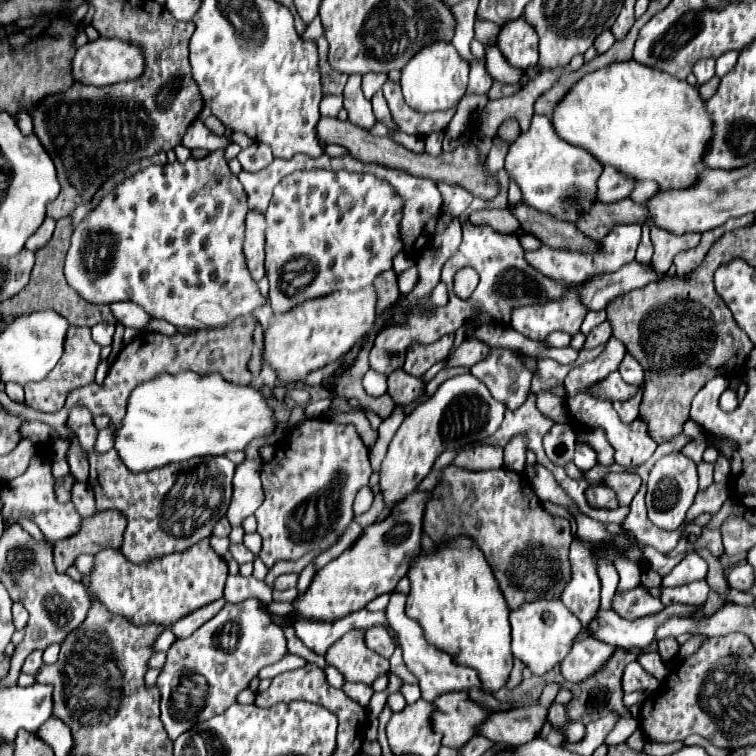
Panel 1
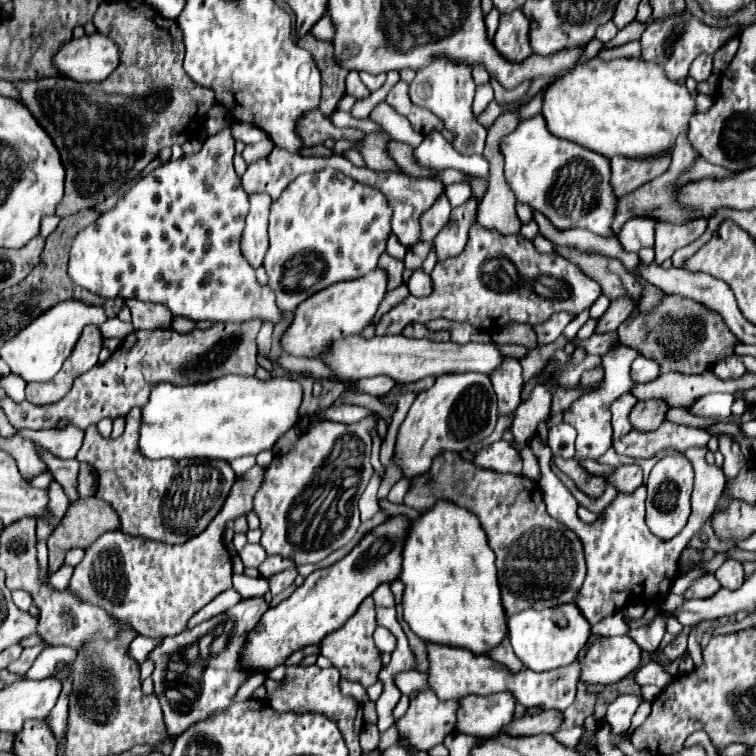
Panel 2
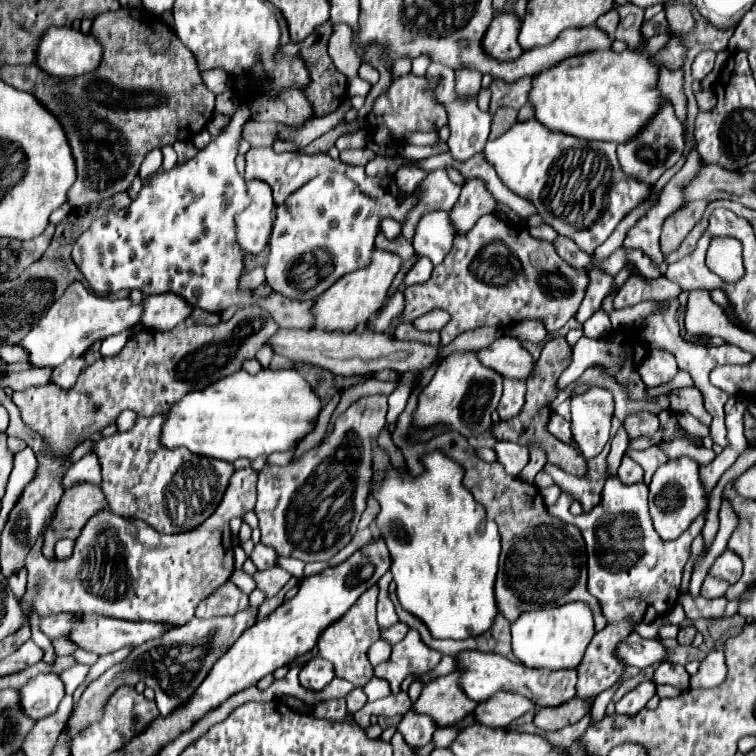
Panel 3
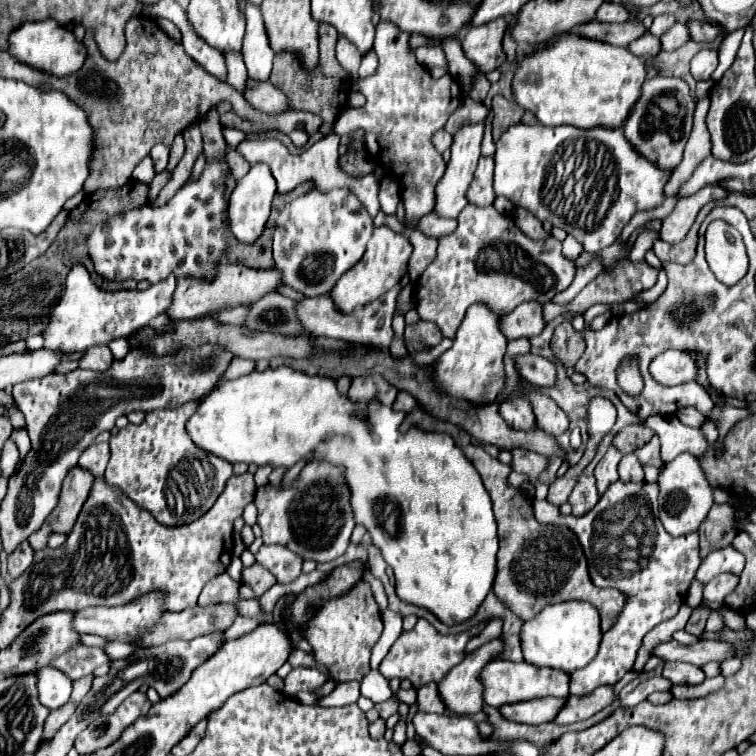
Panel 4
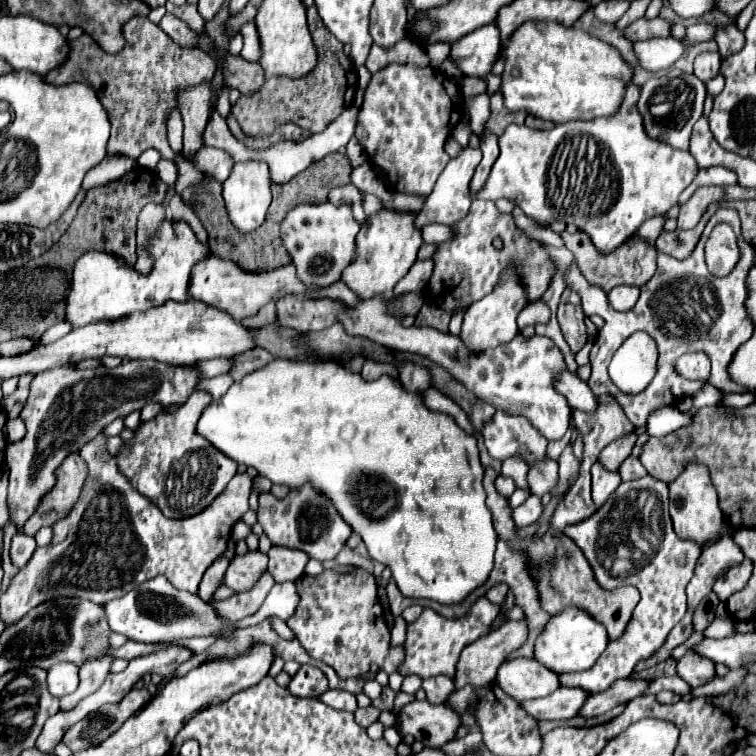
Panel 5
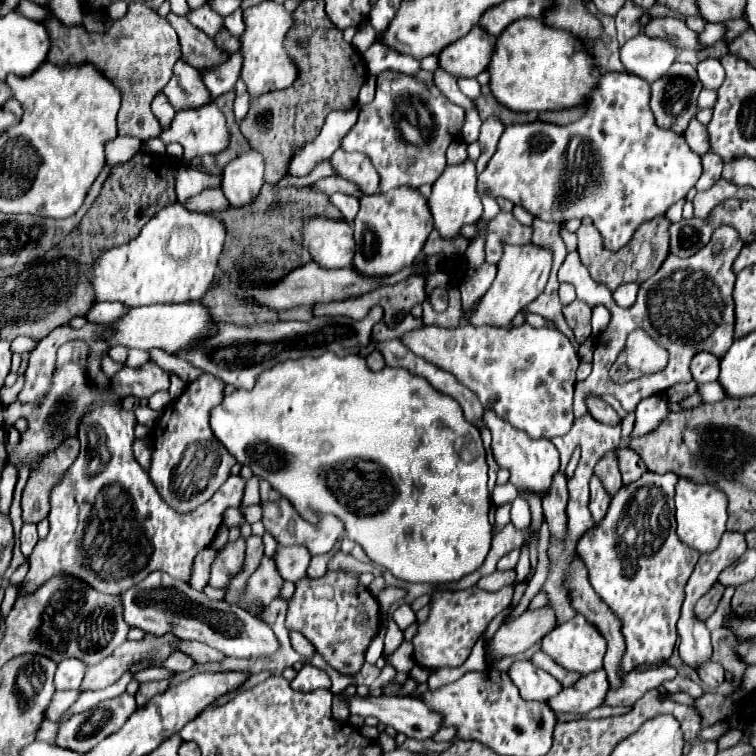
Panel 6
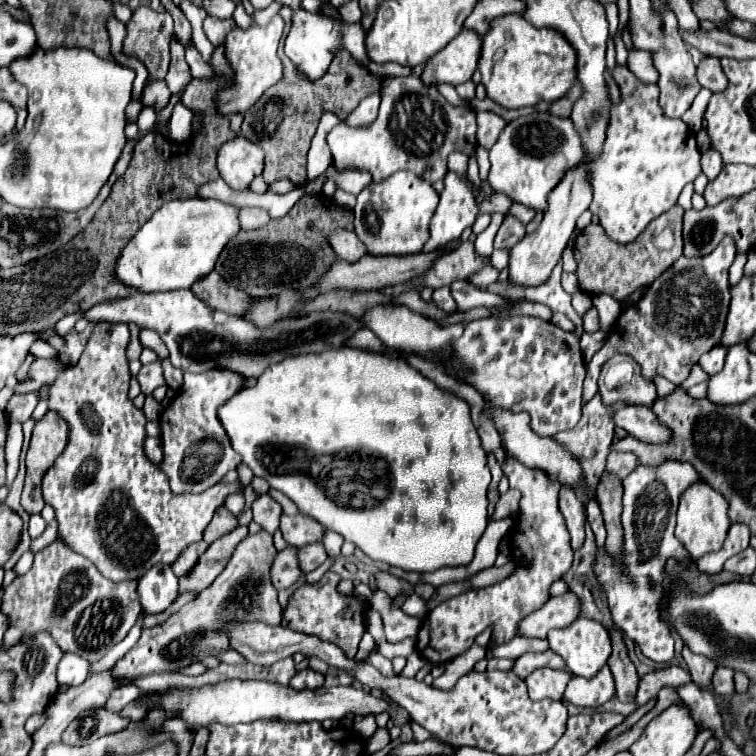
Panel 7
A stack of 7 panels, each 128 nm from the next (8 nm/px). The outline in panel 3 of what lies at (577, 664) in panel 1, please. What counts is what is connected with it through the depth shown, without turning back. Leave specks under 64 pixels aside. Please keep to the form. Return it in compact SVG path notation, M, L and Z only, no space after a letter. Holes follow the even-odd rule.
M636 634L620 644L620 658L624 658L628 666L646 668L668 660L668 650L660 640L646 640Z

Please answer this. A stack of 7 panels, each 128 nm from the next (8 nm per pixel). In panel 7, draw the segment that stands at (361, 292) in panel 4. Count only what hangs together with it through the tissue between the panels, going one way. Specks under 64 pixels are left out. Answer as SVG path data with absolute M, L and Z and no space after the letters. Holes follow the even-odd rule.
M400 170L382 182L370 182L354 206L356 236L366 244L370 254L412 254L420 252L428 240L428 224L436 212L438 192L430 182L414 172Z

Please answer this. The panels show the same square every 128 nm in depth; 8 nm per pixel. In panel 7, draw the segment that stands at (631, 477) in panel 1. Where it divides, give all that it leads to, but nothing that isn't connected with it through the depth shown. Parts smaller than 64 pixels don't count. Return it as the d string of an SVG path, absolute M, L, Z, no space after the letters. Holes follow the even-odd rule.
M610 452L608 456L608 464L606 464L606 470L616 474L618 478L624 478L628 476L628 472L632 472L632 468L638 464L638 458L632 456L632 454L618 454L618 452Z

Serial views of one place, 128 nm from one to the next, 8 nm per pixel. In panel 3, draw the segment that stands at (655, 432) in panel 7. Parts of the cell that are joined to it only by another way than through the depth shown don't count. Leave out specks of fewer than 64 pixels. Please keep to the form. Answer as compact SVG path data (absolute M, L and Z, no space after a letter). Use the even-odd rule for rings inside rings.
M510 336L498 338L492 346L482 348L478 356L480 362L488 364L488 368L512 380L528 380L536 366L532 354L522 346L522 342Z

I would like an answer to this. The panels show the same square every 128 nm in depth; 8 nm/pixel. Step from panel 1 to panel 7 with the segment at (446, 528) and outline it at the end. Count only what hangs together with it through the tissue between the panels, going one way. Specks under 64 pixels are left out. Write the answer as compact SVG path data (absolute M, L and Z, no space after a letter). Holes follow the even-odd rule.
M612 630L610 634L612 634L612 656L608 660L608 666L612 666L612 670L614 670L616 698L620 702L634 702L640 676L628 658L628 650L624 646L622 636L616 630Z

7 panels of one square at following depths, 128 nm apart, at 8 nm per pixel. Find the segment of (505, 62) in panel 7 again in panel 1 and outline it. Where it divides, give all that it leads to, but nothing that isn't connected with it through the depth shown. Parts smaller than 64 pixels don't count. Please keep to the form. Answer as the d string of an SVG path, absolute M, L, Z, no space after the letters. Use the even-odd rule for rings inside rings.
M636 60L614 62L582 76L554 106L552 124L562 140L592 152L602 166L614 166L620 172L636 176L636 180L656 180L660 190L682 188L696 180L698 162L712 134L712 120L704 108L704 100L692 84Z

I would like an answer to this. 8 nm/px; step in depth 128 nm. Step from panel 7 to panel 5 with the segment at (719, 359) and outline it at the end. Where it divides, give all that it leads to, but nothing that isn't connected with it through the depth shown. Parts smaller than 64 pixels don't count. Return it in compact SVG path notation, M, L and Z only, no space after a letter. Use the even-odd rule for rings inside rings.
M690 352L680 356L676 368L688 380L706 382L710 378L710 358L704 352Z

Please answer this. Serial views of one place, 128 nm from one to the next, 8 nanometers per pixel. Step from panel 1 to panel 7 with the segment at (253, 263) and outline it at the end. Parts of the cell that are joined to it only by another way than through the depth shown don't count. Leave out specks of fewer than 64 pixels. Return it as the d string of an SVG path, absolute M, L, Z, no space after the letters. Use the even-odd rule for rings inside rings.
M236 136L218 150L218 170L230 188L246 188L254 176L262 174L264 152L244 136Z

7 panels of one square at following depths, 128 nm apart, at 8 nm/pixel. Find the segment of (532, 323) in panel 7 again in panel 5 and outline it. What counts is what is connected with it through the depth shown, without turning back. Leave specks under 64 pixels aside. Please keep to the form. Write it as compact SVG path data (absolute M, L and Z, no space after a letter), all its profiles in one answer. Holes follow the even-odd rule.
M374 296L356 304L348 312L342 312L340 322L350 336L366 336L372 342L378 342L392 350L418 354L434 364L440 364L482 402L494 406L496 410L502 410L508 416L528 418L530 424L548 440L560 440L570 428L568 400L554 388L560 372L566 372L566 362L560 348L546 336L534 334L532 338L524 338L522 334L516 334L514 340L496 348L488 348L484 352L468 352L460 336L454 336L450 332L436 332L434 328L406 328L398 324L398 320L388 314L384 296Z

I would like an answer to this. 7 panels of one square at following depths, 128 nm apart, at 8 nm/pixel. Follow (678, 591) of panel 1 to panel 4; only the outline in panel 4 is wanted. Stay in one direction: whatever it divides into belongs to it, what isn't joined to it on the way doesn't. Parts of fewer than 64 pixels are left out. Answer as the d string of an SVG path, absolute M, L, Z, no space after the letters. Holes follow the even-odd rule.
M732 572L716 576L716 580L712 580L712 582L708 582L704 586L704 600L722 602L738 586L738 580L740 578L736 574L732 574Z

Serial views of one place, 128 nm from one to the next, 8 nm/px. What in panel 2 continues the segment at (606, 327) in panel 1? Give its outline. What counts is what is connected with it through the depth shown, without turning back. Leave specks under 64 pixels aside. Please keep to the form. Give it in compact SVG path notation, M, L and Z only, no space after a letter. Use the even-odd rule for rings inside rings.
M628 294L612 300L608 310L604 312L604 316L598 322L596 332L612 332L612 330L616 330L630 316L634 306L636 306L636 300L632 300L632 296L628 296Z

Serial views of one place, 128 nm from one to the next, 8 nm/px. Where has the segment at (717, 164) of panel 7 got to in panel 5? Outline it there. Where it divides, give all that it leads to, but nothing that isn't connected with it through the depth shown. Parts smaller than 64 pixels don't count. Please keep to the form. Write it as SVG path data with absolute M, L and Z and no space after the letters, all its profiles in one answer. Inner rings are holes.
M722 166L702 168L702 170L698 172L698 178L680 194L678 204L684 204L700 186L708 186L708 184L732 186L732 184L736 184L736 176L734 176L732 172L728 172L726 168L722 168Z

